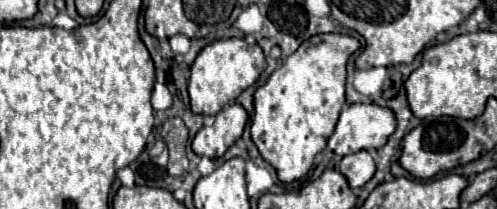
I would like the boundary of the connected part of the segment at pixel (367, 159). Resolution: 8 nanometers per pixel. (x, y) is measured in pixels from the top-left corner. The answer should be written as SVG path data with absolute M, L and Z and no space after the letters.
M357 151L351 155L345 155L339 163L339 171L347 177L347 183L351 189L363 187L375 173L373 157L367 151Z

